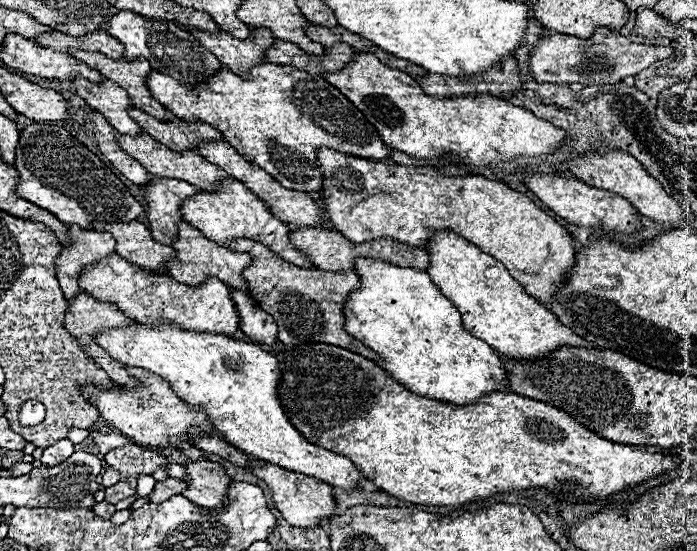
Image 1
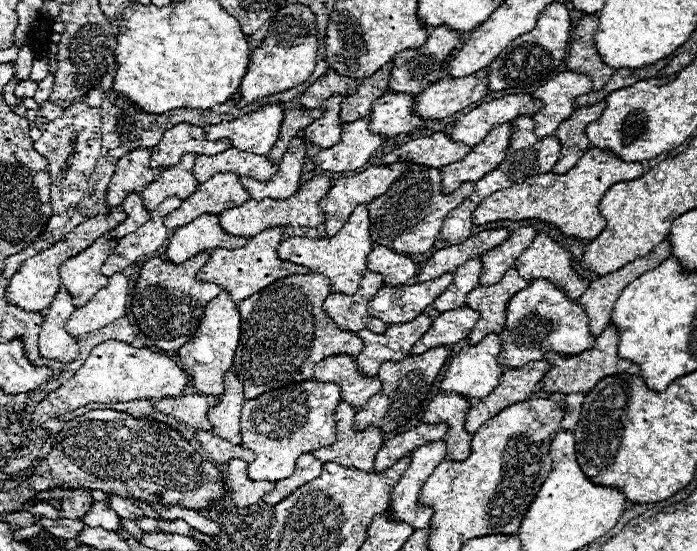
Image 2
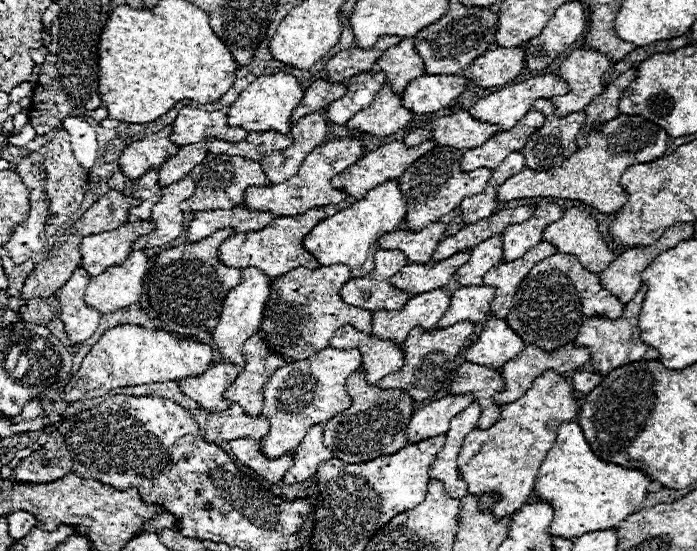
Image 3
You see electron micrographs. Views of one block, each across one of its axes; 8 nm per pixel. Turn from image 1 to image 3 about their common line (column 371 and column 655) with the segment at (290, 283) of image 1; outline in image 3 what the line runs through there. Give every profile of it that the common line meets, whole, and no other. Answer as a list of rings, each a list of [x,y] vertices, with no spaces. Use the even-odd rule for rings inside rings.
[[[642,284],[640,292],[626,304],[624,308],[624,314],[616,320],[608,320],[604,316],[592,316],[588,318],[588,322],[584,322],[580,326],[580,332],[576,336],[576,346],[586,346],[590,348],[590,364],[594,366],[596,372],[600,372],[602,376],[628,364],[628,362],[636,362],[636,360],[658,360],[660,358],[660,352],[648,344],[642,342],[640,338],[640,328],[638,328],[638,316],[640,316],[640,308],[642,308],[642,302],[646,298],[646,284]]]

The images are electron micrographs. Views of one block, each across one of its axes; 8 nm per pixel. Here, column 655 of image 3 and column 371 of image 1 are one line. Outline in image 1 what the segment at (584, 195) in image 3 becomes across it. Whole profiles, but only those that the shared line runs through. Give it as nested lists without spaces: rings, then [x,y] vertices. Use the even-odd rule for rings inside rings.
[[[266,62],[252,68],[250,80],[242,80],[224,68],[218,76],[208,78],[208,82],[202,82],[196,90],[188,90],[186,86],[172,82],[172,78],[152,70],[148,88],[152,96],[178,118],[188,122],[204,122],[220,130],[240,156],[256,162],[290,190],[320,194],[320,148],[330,148],[376,162],[392,160],[390,148],[380,140],[376,128],[360,110],[356,110],[356,106],[352,106],[352,102],[348,102],[348,98],[344,98],[344,94],[340,94],[322,76],[312,76],[292,66]]]

